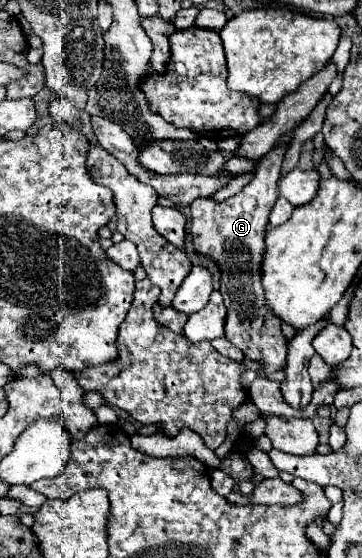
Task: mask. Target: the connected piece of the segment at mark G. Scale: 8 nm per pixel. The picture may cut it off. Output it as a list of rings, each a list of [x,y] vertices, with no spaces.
[[[280,149],[280,153],[268,153],[260,159],[254,179],[234,197],[218,203],[212,199],[200,199],[190,205],[190,233],[192,233],[192,247],[196,253],[202,253],[210,257],[218,269],[220,269],[220,293],[224,297],[224,305],[228,309],[226,315],[226,339],[232,341],[242,353],[248,353],[248,357],[256,357],[256,361],[264,361],[268,369],[284,369],[286,365],[286,337],[282,333],[282,319],[268,309],[268,303],[264,299],[264,287],[262,287],[262,257],[264,257],[264,237],[266,237],[266,225],[268,215],[278,199],[278,179],[280,179],[280,165],[284,159],[286,149]]]

